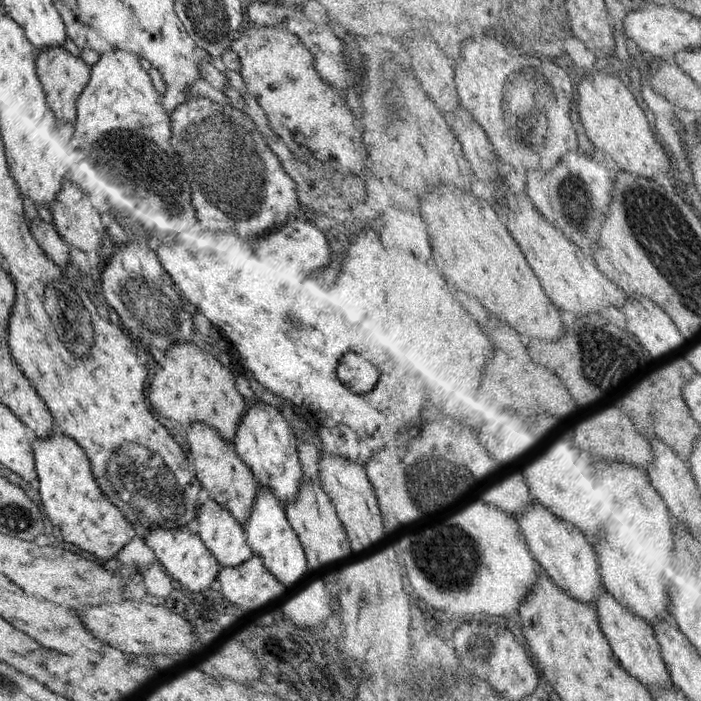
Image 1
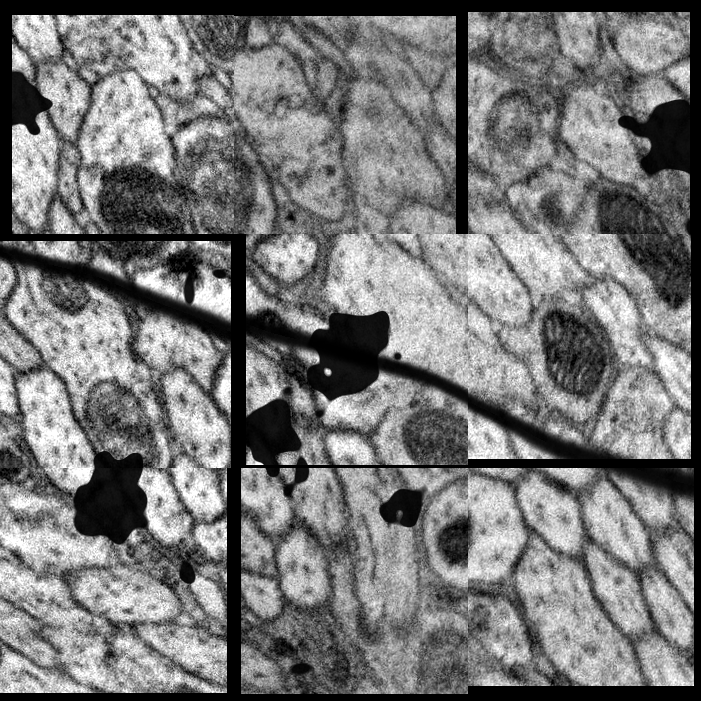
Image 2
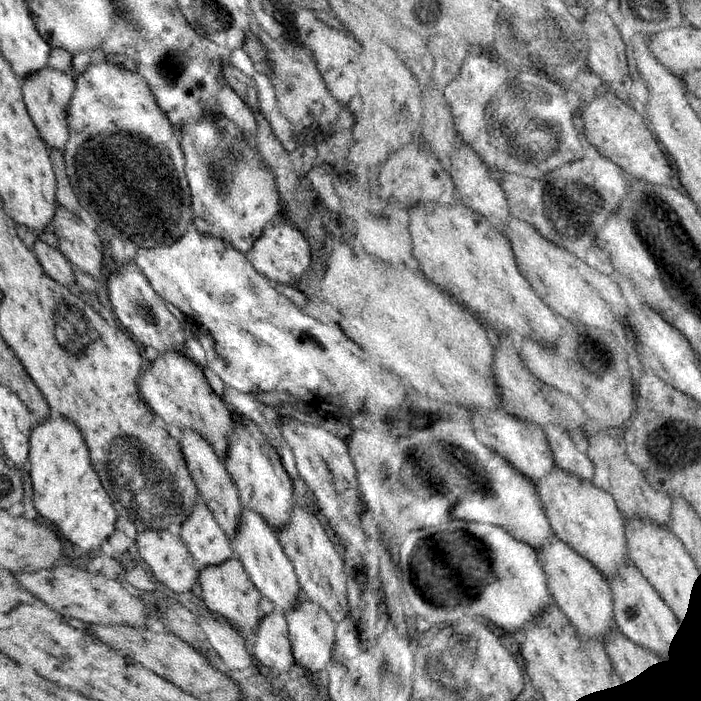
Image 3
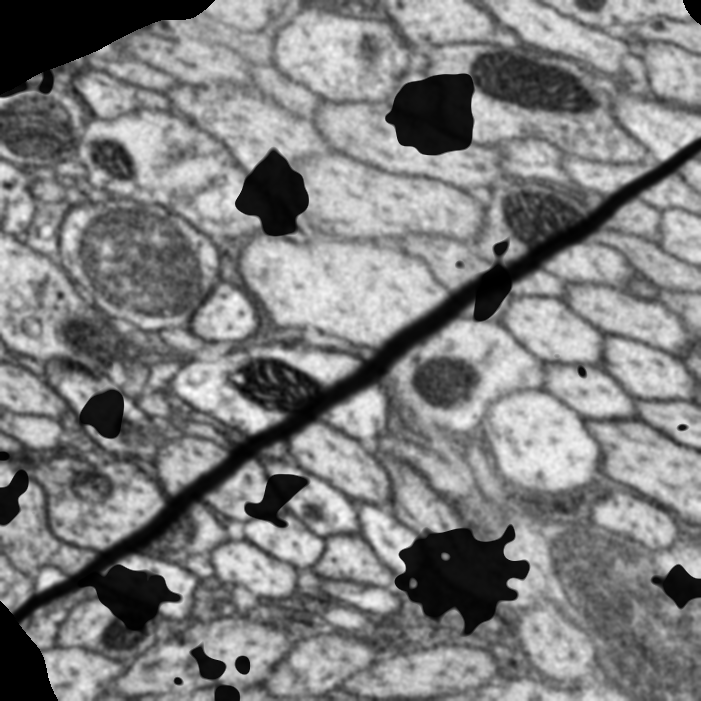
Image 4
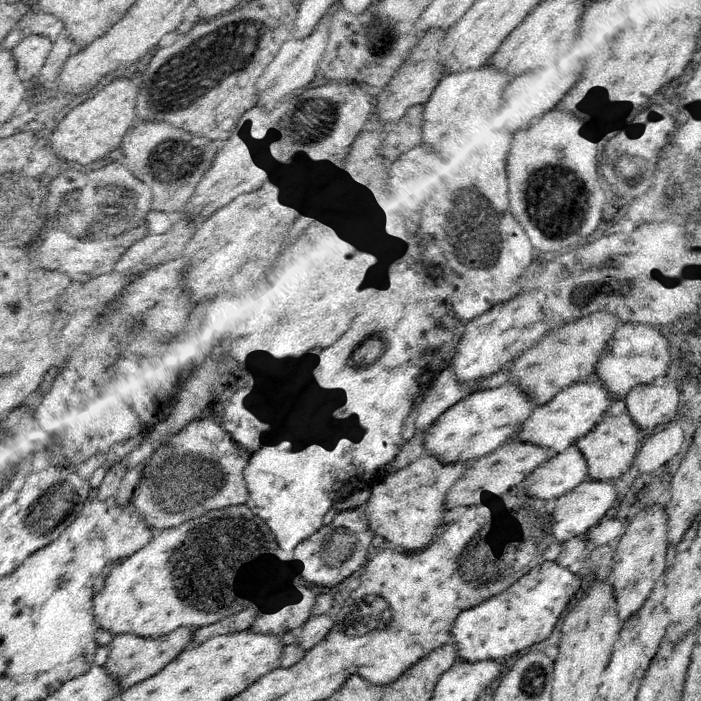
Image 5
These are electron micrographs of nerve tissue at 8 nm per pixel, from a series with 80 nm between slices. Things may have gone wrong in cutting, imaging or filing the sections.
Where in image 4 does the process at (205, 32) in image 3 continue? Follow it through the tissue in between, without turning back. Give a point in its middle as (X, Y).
(26, 126)

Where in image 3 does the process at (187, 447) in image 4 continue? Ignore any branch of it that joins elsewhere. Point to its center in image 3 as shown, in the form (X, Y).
(176, 387)

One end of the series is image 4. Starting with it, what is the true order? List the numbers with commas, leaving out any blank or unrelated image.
4, 2, 1, 5, 3

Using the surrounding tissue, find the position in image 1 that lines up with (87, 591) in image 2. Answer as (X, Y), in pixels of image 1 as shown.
(112, 628)

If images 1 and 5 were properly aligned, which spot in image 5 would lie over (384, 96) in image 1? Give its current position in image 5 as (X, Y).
(101, 342)

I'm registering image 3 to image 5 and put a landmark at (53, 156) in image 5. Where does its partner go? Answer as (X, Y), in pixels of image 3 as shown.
(592, 87)

